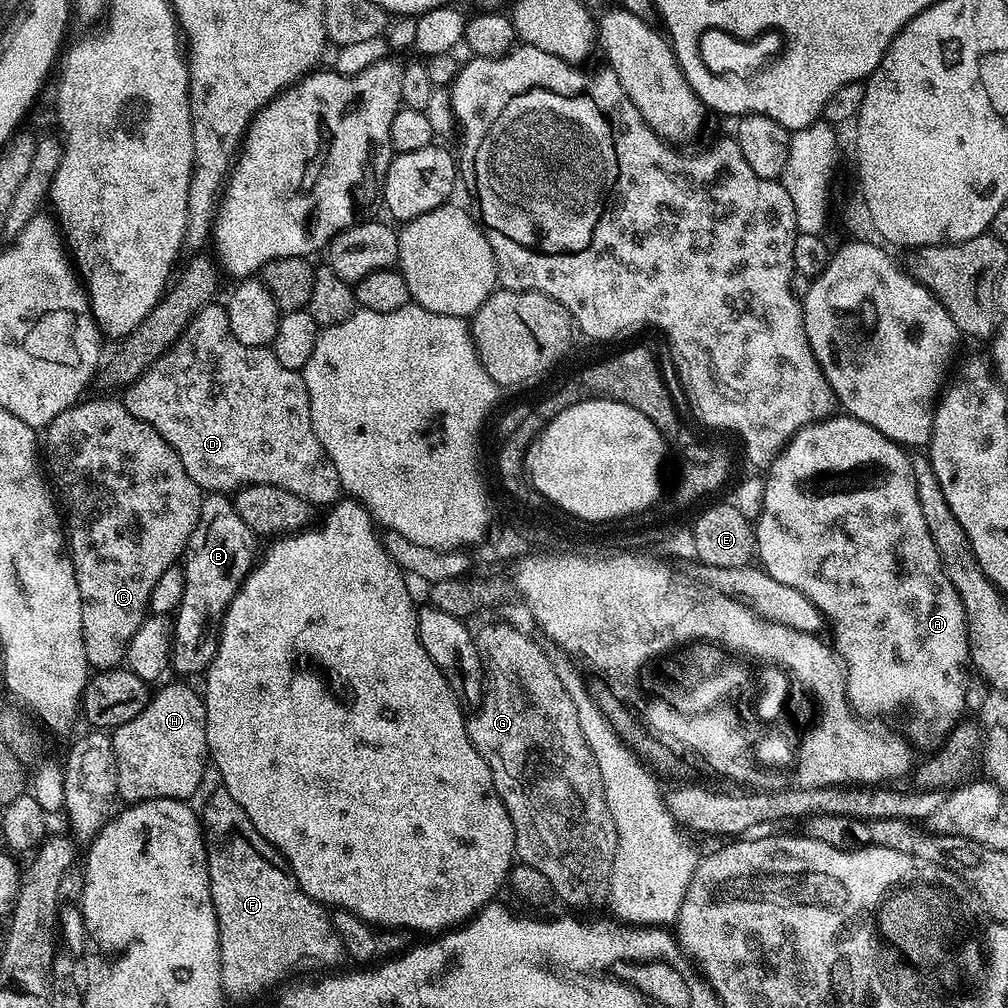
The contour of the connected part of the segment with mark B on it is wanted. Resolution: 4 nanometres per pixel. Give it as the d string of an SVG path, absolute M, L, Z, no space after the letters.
M227 495L204 496L200 517L182 557L186 590L180 607L174 613L173 669L203 673L212 664L220 645L220 623L236 591L254 567L256 543L256 533L246 526L246 522L242 522L242 518L238 518L235 503Z

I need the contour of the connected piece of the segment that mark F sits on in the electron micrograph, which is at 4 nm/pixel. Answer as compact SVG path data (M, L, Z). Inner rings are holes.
M224 787L209 794L202 811L202 827L220 935L225 997L252 1000L282 983L291 972L324 974L345 959L329 909L300 889L284 857L254 830L246 810L230 798Z

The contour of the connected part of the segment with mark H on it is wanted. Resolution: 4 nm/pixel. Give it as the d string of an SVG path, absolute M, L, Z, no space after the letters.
M168 684L151 697L148 705L132 721L118 725L111 733L116 765L118 766L119 799L124 802L141 800L187 801L204 780L204 767L210 764L206 742L206 706L203 695L188 684Z

